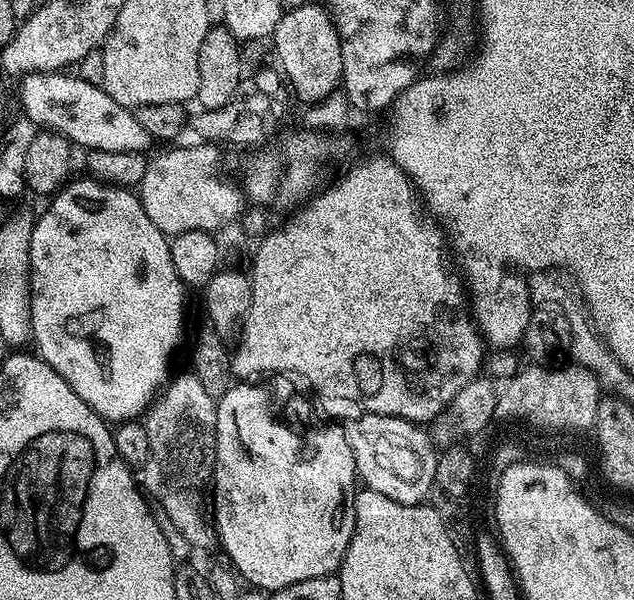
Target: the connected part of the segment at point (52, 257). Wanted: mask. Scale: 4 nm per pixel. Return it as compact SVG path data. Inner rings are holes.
M85 175L82 181L70 180L68 184L60 188L51 197L49 206L42 217L38 216L33 222L33 230L30 239L30 321L33 324L32 340L37 343L36 352L42 362L48 365L52 372L69 384L107 423L120 423L140 418L145 410L154 404L159 390L170 380L169 360L181 341L181 332L185 329L185 293L187 286L175 275L175 267L171 263L171 251L169 250L170 238L147 219L147 211L143 211L141 198L136 192L125 187L106 185L104 181Z

